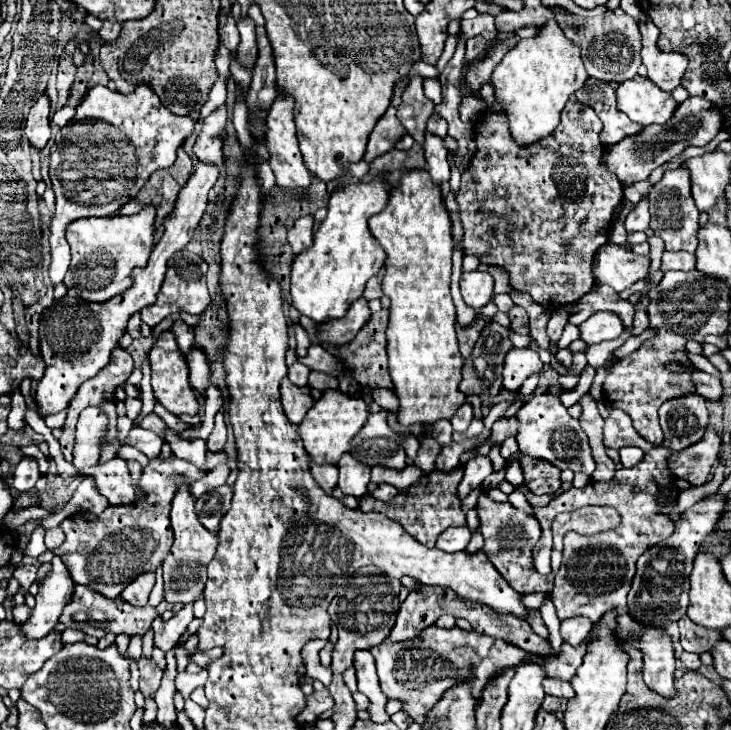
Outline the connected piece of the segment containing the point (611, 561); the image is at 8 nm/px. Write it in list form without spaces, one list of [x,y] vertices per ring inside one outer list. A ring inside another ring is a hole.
[[[658,445],[658,447],[650,449],[638,465],[634,465],[630,469],[626,469],[626,467],[616,469],[616,473],[610,481],[606,481],[606,483],[592,481],[582,489],[572,487],[570,491],[556,495],[546,507],[536,509],[536,517],[540,519],[540,525],[542,525],[542,535],[533,550],[533,563],[534,567],[538,569],[538,573],[541,574],[551,572],[553,548],[551,527],[554,517],[558,513],[580,509],[584,505],[606,503],[606,505],[616,507],[624,519],[616,529],[592,535],[590,549],[578,549],[576,553],[570,553],[564,557],[566,561],[562,561],[562,567],[556,573],[556,581],[554,581],[554,589],[552,589],[552,601],[554,601],[560,621],[578,617],[578,615],[598,621],[606,611],[626,607],[626,595],[630,591],[630,583],[632,583],[632,577],[636,571],[636,559],[650,545],[664,541],[674,531],[672,519],[668,515],[660,513],[660,509],[670,505],[672,501],[676,501],[676,495],[678,495],[678,485],[668,469],[668,449]],[[632,487],[638,487],[638,493],[632,493]],[[662,487],[668,489],[668,497],[662,495]]]

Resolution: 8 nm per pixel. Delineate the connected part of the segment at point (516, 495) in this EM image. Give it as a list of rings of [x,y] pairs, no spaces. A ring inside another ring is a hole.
[[[514,491],[514,493],[510,493],[510,499],[508,499],[514,507],[518,507],[518,509],[522,509],[522,511],[526,511],[528,515],[532,515],[534,517],[534,507],[526,501],[526,497],[520,493],[520,491]]]

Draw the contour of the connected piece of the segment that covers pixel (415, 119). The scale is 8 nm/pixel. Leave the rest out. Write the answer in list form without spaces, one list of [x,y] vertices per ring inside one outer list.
[[[416,75],[410,79],[410,85],[402,93],[398,119],[418,145],[424,145],[426,121],[432,117],[432,113],[434,113],[434,103],[424,95],[422,77]]]

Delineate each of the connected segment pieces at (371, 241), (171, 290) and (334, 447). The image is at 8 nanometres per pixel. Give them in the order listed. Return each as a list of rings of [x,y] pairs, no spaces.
[[[376,175],[370,183],[354,183],[354,185],[348,185],[344,189],[338,189],[332,193],[332,197],[328,201],[328,215],[322,221],[320,229],[314,233],[314,245],[310,249],[302,251],[300,255],[296,255],[296,259],[292,263],[290,301],[302,315],[308,315],[316,323],[322,323],[322,321],[328,321],[334,317],[344,317],[346,309],[352,305],[352,301],[362,297],[366,281],[370,277],[374,277],[380,271],[380,267],[384,267],[386,253],[382,251],[378,241],[372,237],[372,233],[368,229],[368,219],[386,207],[388,197],[390,197],[390,187],[382,175]]]
[[[170,267],[166,273],[166,281],[162,289],[158,291],[156,303],[144,307],[140,311],[140,317],[146,325],[154,327],[164,317],[172,313],[192,313],[200,315],[210,303],[210,295],[206,289],[206,275],[200,271],[192,273],[192,281],[186,281],[186,273],[180,267]]]
[[[324,389],[322,397],[308,409],[304,421],[298,427],[298,433],[304,441],[304,449],[316,463],[338,463],[338,457],[344,451],[350,451],[350,439],[362,429],[370,411],[368,403],[362,397],[342,393],[340,389]]]

